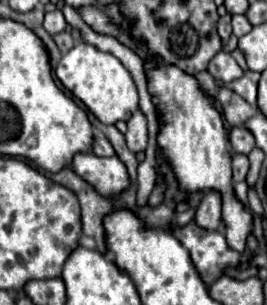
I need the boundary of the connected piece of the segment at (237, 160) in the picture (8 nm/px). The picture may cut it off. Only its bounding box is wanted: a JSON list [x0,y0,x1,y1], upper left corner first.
[232,153,248,183]

